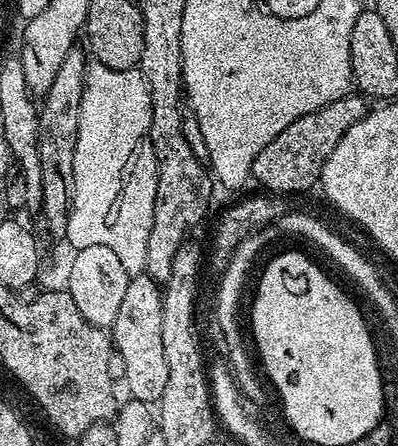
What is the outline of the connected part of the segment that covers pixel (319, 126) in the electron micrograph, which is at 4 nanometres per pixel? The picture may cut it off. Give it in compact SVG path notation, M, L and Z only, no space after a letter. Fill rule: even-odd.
M351 91L345 97L308 115L300 115L296 123L288 123L288 127L284 127L284 131L280 131L280 135L276 135L276 139L272 139L272 143L268 143L260 155L256 155L256 163L252 163L253 180L265 181L267 185L274 186L274 189L284 189L289 195L302 193L313 185L315 188L319 184L328 155L332 155L332 151L336 151L336 143L344 139L344 131L365 117L367 112L367 98Z

